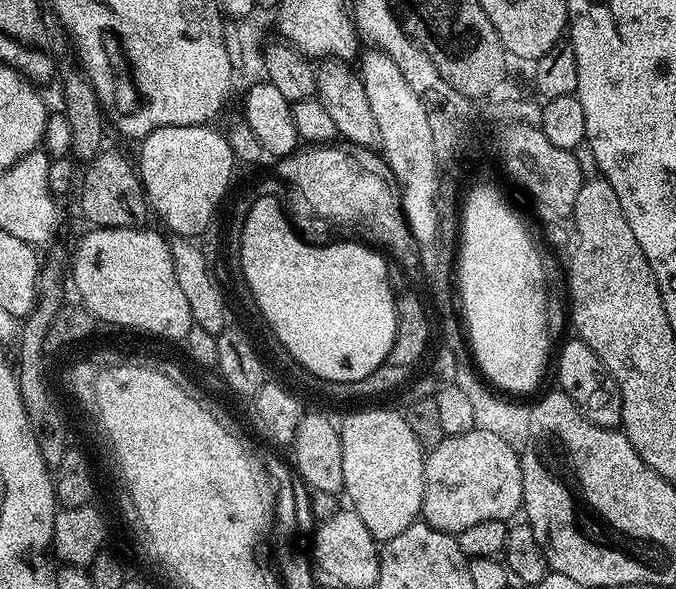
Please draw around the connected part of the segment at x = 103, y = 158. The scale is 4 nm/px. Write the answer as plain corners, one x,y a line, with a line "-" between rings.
101,151
99,155
93,157
87,165
87,172
82,176
84,185
80,188
80,208
84,211
84,216
89,220
89,225
97,228
138,228
149,223
150,205
148,197
144,195
144,186
140,183
137,169
120,152

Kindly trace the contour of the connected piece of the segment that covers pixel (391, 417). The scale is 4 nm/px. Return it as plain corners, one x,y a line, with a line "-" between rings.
368,408
365,412
352,412
343,421
339,421
340,441
342,442
342,478
344,479
343,495
348,496
351,511
358,514
358,518
362,518
362,522
366,522
366,530
370,530
370,534
377,542
386,542
390,538
394,538
398,534
402,534
402,530
406,530
406,526
417,523
418,517
421,515
424,507
424,462
426,459
425,449
421,448
418,438
414,438
414,430
410,430
410,426
405,422
403,415
398,411
391,412
388,408

